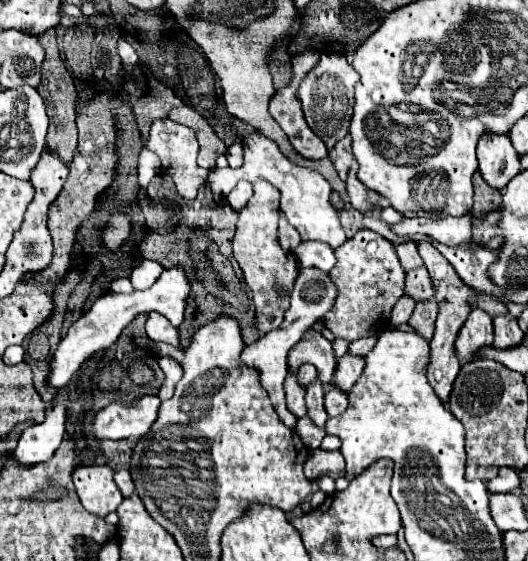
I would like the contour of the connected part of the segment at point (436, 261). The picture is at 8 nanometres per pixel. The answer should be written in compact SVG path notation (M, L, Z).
M418 241L418 253L420 253L420 257L422 257L422 261L424 261L424 265L426 265L428 273L430 273L430 279L432 279L432 285L434 285L434 299L438 303L438 319L435 322L434 337L429 341L430 363L427 367L426 376L428 383L434 387L436 395L444 403L448 403L454 379L456 379L456 375L460 371L460 361L456 359L452 347L454 347L454 339L456 339L460 327L464 325L466 317L470 315L472 309L480 307L480 303L482 303L482 309L488 311L492 317L506 315L506 307L504 307L502 301L498 301L498 299L494 299L490 295L480 295L480 293L472 291L470 287L466 287L462 283L462 279L456 275L454 267L432 247L430 241Z

